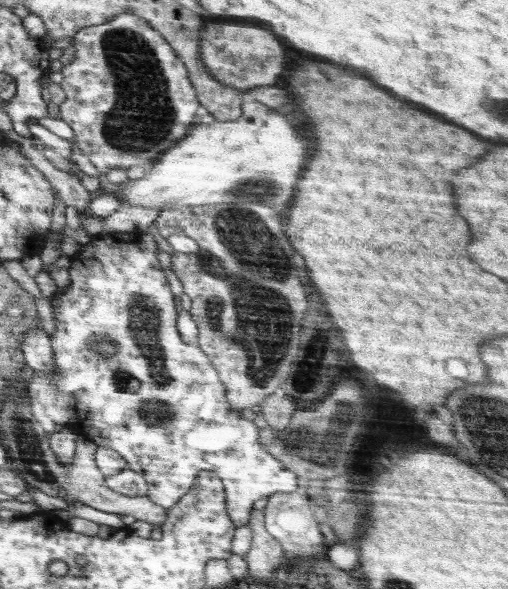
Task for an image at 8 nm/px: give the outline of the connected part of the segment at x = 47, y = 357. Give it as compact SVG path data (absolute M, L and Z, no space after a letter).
M40 321L24 336L22 351L30 372L37 371L43 377L55 373L53 343L42 329Z

